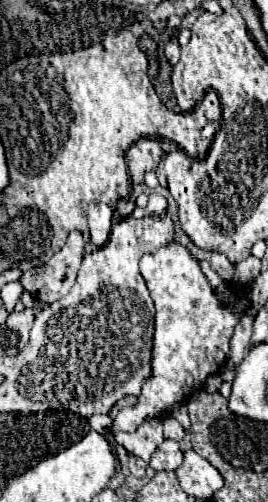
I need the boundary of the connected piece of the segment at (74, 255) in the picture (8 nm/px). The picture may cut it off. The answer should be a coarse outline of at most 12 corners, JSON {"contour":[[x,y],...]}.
{"contour":[[80,231],[44,267],[22,273],[22,287],[44,303],[64,297],[78,275]]}

